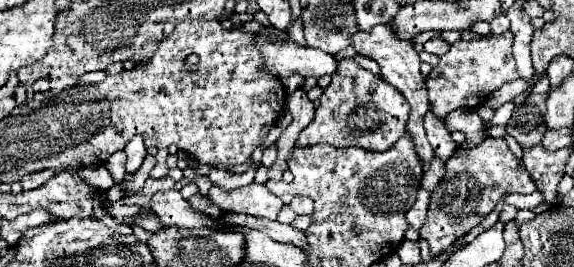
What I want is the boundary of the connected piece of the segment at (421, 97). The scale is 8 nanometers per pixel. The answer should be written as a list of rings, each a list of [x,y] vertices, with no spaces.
[[[386,23],[386,25],[374,25],[372,31],[358,29],[352,35],[352,47],[356,49],[358,55],[374,59],[380,65],[380,77],[384,81],[388,81],[390,85],[394,85],[406,97],[406,101],[410,103],[410,121],[406,125],[406,133],[412,137],[414,147],[416,147],[416,155],[420,157],[420,163],[422,163],[422,171],[426,173],[428,167],[430,167],[430,161],[434,157],[434,151],[432,151],[432,147],[426,139],[426,131],[424,131],[424,115],[430,109],[430,101],[428,101],[428,89],[426,89],[426,83],[424,83],[424,77],[420,73],[420,57],[418,57],[414,45],[410,41],[400,39],[392,31],[392,27]]]

